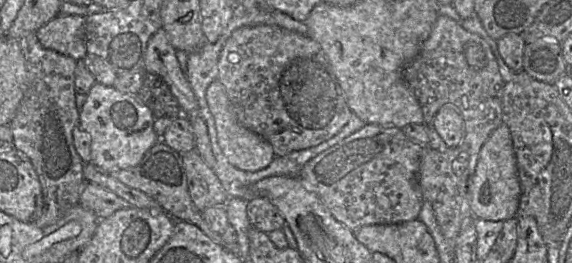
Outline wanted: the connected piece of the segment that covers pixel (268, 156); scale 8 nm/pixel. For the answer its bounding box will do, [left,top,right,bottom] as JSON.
[206,80,276,172]

